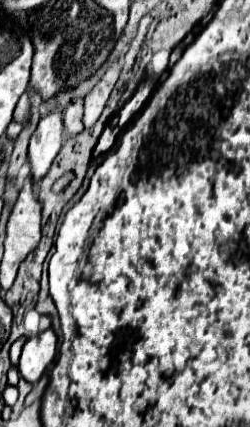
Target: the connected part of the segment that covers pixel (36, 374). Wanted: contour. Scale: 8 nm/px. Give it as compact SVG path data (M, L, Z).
M47 329L23 345L23 353L19 359L19 371L21 377L29 383L37 383L39 377L45 373L49 363L55 359L55 349L57 349L57 337L53 329Z

